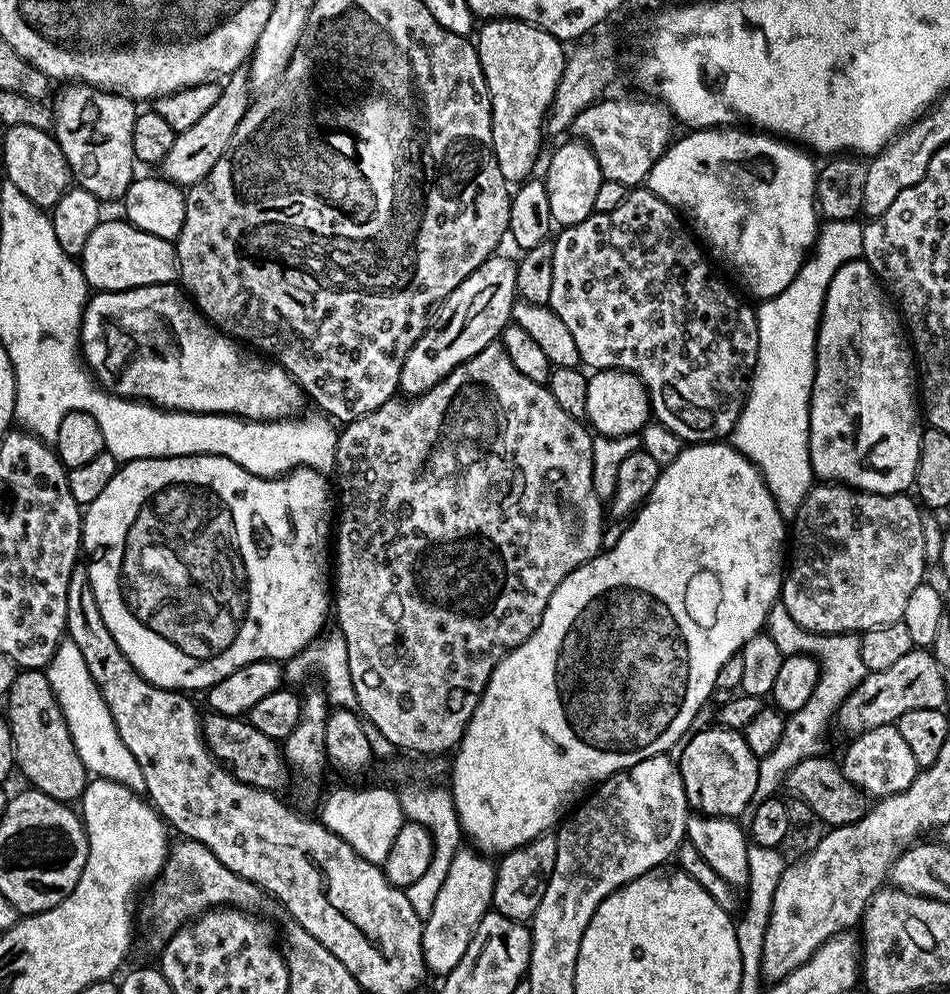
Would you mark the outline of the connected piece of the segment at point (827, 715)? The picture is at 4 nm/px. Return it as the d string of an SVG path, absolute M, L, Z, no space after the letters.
M777 602L770 610L766 625L766 635L774 642L774 646L778 646L778 650L784 657L807 654L809 656L815 656L816 663L820 665L820 677L814 686L814 692L810 694L810 702L806 702L806 706L802 706L802 710L791 713L785 719L782 738L778 738L774 760L780 763L781 773L787 774L790 770L794 770L794 766L798 766L800 760L810 758L821 751L820 735L827 730L828 724L830 728L835 714L842 706L844 699L864 681L864 677L868 675L869 671L868 667L862 662L859 635L850 632L829 632L827 634L822 632L808 632L802 626L798 626L798 622L794 622L794 618L790 618L790 614L783 602Z

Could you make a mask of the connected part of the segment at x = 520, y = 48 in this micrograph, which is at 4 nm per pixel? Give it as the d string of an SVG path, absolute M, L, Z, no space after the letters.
M507 18L481 23L475 33L474 43L478 58L482 62L482 74L486 78L488 93L492 99L492 145L494 154L498 158L498 170L502 170L504 180L523 182L533 175L532 167L536 164L540 143L546 140L544 118L548 115L554 90L558 88L558 82L562 78L566 59L565 45L558 38L554 38L554 34L538 26Z

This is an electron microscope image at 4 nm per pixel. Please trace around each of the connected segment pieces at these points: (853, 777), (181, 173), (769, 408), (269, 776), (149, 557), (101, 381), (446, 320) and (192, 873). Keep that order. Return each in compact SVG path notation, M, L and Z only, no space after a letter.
M895 724L878 726L874 730L866 730L851 741L852 745L844 752L842 767L846 778L869 798L883 798L904 792L910 782L914 782L918 771L914 762L914 754L898 734Z
M247 71L234 72L227 77L226 83L221 87L218 102L214 102L214 106L210 106L210 110L206 110L206 114L202 114L202 118L198 118L198 122L190 126L190 130L176 133L174 146L170 146L166 158L158 165L163 179L172 184L191 186L208 177L210 170L214 170L214 162L218 162L218 158L222 158L222 154L229 148L230 138L234 138L234 130L238 130L238 122L242 122L246 114L250 103L248 92L250 93L250 76Z
M859 219L824 220L819 225L816 243L813 244L808 259L798 270L794 282L790 282L790 286L786 286L782 294L763 301L756 308L758 322L756 369L752 372L748 394L744 397L744 409L736 419L736 426L732 429L730 440L736 449L760 471L778 510L788 522L796 519L806 494L814 487L808 431L810 430L812 383L816 377L816 332L820 329L820 312L824 308L826 290L830 286L830 278L834 278L834 274L843 264L851 260L859 260L863 255L864 224Z
M211 710L202 716L202 731L204 744L218 763L229 769L244 784L261 788L267 792L283 793L288 784L290 769L284 761L281 745L274 738L266 738L262 730L254 730L247 719L238 716L217 714Z
M163 456L153 460L129 460L123 466L117 467L114 478L110 478L109 484L106 485L106 490L102 490L102 494L98 494L98 498L94 498L94 502L87 505L86 511L83 513L82 552L86 560L88 556L86 571L90 578L90 586L94 590L94 602L98 602L98 614L102 614L102 622L106 622L106 630L110 630L110 634L114 638L114 642L118 642L122 654L126 654L126 658L136 667L138 674L142 674L142 678L146 678L159 688L207 690L218 682L222 682L222 678L226 678L226 674L234 674L234 670L238 670L250 662L259 660L285 662L315 641L325 631L330 620L330 537L334 532L334 488L333 485L332 488L328 485L328 479L329 477L325 473L315 472L313 468L294 468L291 472L275 478L255 476L242 466L230 462L230 458L221 456Z
M175 283L142 286L125 292L96 292L89 295L80 327L80 351L85 365L94 373L96 383L107 392L111 392L114 396L125 396L127 400L143 400L155 404L158 408L166 408L170 412L217 412L219 416L242 416L246 420L283 420L293 417L294 410L306 404L306 397L300 391L299 384L281 364L241 346L228 333L220 331L201 314L200 309L193 304L191 295Z
M493 254L489 260L482 262L470 278L466 278L435 309L428 329L414 342L410 354L402 364L399 391L405 397L415 398L428 392L446 374L462 362L474 358L478 350L497 343L500 333L512 318L512 306L516 303L516 260Z
M181 839L168 849L168 859L164 868L151 885L152 893L144 904L144 924L152 928L148 940L156 950L164 947L165 940L183 928L185 924L214 908L231 906L241 910L256 910L262 897L262 889L254 882L244 880L234 870L226 870L222 862L206 846L197 840Z

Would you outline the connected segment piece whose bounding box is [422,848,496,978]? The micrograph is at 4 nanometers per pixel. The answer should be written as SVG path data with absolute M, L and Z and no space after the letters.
M470 848L456 852L449 873L438 890L434 907L425 917L423 928L423 958L425 969L443 978L458 964L466 952L470 938L485 913L491 909L496 869L493 861Z

